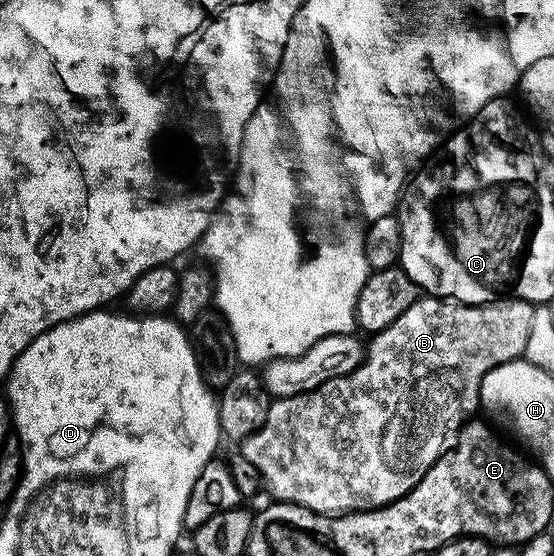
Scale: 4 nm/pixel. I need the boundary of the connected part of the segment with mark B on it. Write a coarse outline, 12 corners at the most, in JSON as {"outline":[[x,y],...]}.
{"outline":[[421,296],[243,442],[275,500],[382,509],[524,357],[527,301]]}

